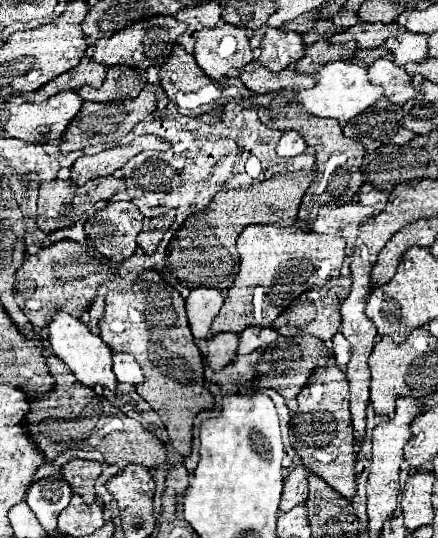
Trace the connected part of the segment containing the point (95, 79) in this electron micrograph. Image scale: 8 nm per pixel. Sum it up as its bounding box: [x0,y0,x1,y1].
[21,56,107,102]

